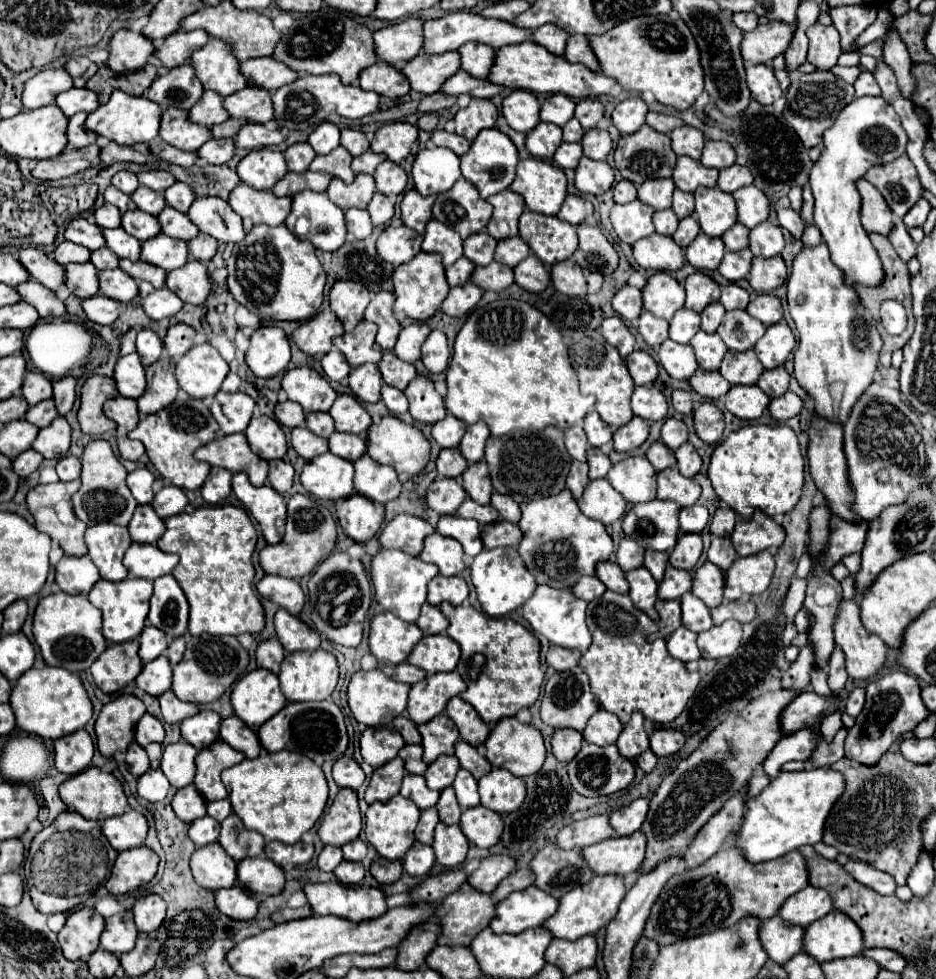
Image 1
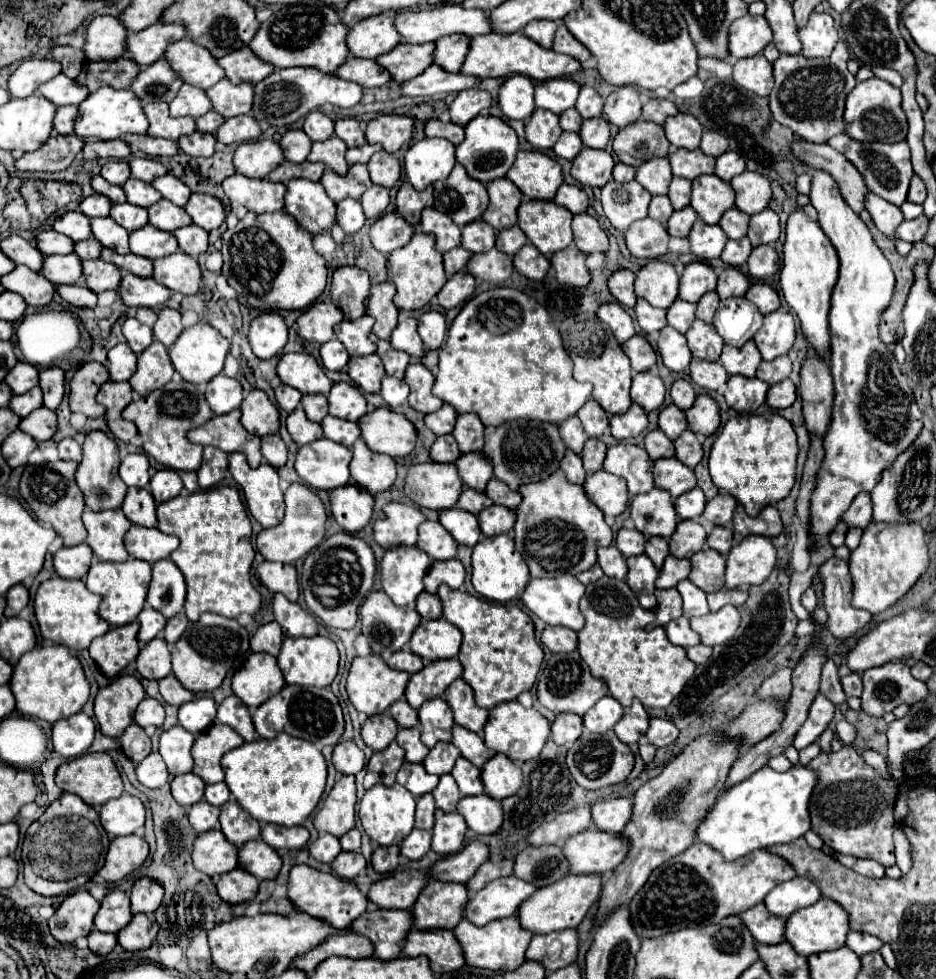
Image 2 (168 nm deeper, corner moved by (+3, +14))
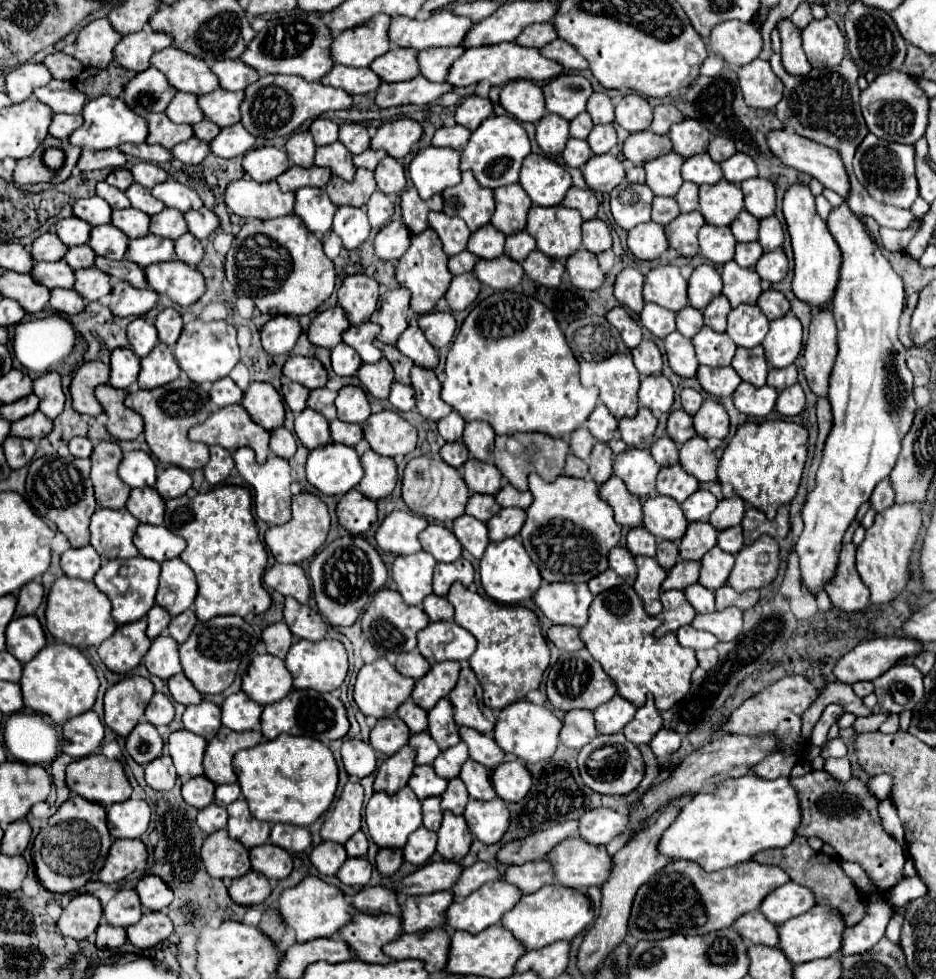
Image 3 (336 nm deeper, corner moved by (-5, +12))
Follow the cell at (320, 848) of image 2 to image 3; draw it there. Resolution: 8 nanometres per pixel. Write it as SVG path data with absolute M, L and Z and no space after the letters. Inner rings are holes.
M322 842L318 846L314 846L314 850L308 854L310 862L314 864L314 868L324 874L324 876L334 876L340 866L346 862L348 854L344 850L342 844L336 842Z

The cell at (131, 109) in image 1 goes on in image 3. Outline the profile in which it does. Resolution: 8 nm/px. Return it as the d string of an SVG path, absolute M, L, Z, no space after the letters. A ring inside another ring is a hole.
M100 96L96 100L88 100L86 106L84 106L82 116L84 116L84 124L68 136L68 142L72 146L82 148L82 150L108 150L108 148L116 148L124 142L142 144L148 136L146 120L142 116L134 114L120 98Z

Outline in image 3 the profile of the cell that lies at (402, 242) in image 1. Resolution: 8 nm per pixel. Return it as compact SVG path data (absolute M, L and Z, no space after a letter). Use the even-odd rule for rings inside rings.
M402 222L386 224L374 238L374 252L378 258L394 262L410 246L410 230Z

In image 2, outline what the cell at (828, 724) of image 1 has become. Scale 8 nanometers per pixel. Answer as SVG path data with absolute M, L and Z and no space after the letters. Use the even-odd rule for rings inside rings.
M814 742L812 746L808 746L808 748L800 750L800 764L802 764L802 766L806 766L806 764L808 764L810 760L814 760L818 754L820 754L820 744L818 744L818 742Z

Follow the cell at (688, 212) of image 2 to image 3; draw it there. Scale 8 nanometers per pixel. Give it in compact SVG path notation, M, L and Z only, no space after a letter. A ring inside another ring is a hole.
M700 212L680 214L666 226L668 246L680 256L692 258L698 254L698 230L704 226L704 216Z

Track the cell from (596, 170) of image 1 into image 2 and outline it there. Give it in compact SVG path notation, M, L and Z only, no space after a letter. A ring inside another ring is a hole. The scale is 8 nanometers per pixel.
M582 148L580 154L572 160L572 176L586 186L602 188L612 180L614 160L606 150Z

